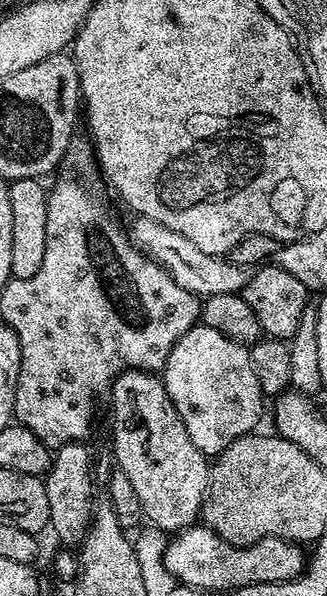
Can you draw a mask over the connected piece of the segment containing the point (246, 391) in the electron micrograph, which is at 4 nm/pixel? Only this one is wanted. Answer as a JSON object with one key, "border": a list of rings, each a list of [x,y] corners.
{"border":[[[197,323],[188,333],[181,335],[161,370],[161,376],[169,391],[169,399],[173,399],[173,407],[177,407],[177,415],[181,415],[181,423],[185,423],[185,431],[189,431],[189,439],[193,439],[205,454],[221,454],[238,437],[248,436],[263,413],[265,398],[257,383],[257,375],[253,375],[250,348],[239,345],[233,338],[221,335],[221,331],[208,325]]]}

